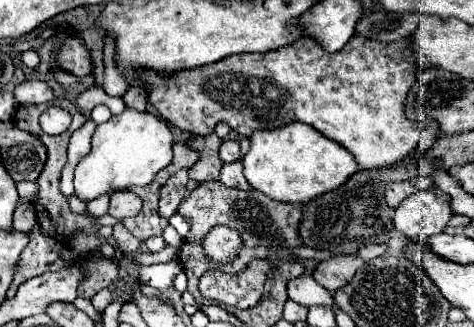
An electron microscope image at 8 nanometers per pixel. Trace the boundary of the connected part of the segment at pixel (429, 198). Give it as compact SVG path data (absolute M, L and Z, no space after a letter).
M427 189L427 191L419 191L415 195L411 195L409 199L405 199L393 215L393 225L405 233L411 239L419 239L419 241L427 241L431 235L437 235L445 229L447 221L451 219L453 211L449 207L449 195L443 193L441 189Z

